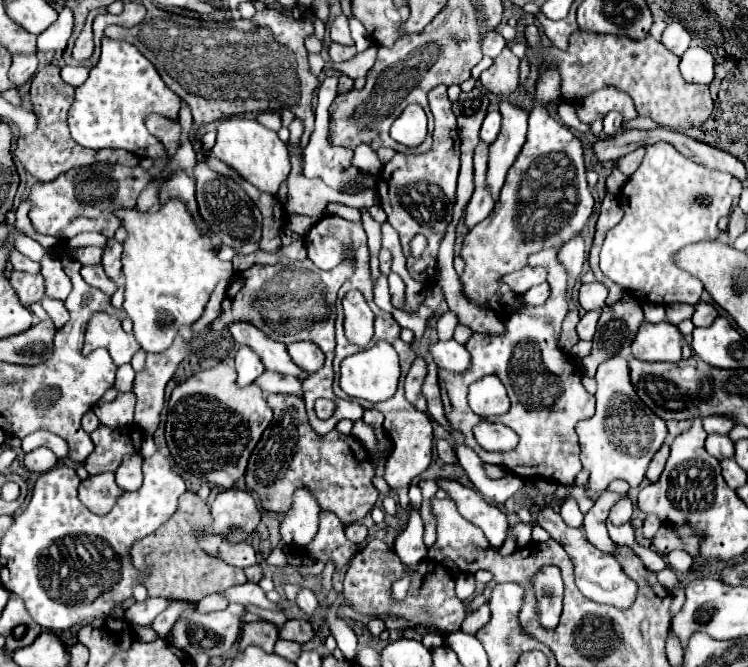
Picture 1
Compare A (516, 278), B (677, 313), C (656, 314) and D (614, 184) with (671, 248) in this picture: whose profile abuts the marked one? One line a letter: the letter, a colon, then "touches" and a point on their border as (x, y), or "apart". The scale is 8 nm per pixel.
A: apart
B: touches (680, 302)
C: touches (653, 302)
D: touches (623, 186)

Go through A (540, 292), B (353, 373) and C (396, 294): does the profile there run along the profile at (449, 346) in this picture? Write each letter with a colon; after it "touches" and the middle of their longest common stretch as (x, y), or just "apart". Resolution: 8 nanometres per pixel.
A: apart
B: apart
C: apart

